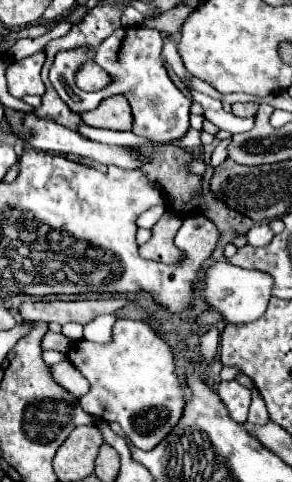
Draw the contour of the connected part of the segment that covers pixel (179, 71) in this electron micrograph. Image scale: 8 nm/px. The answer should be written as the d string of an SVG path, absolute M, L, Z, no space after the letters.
M164 37L164 49L162 49L162 59L172 67L172 71L180 77L180 81L186 81L188 71L176 51L176 43L172 41L172 37Z

